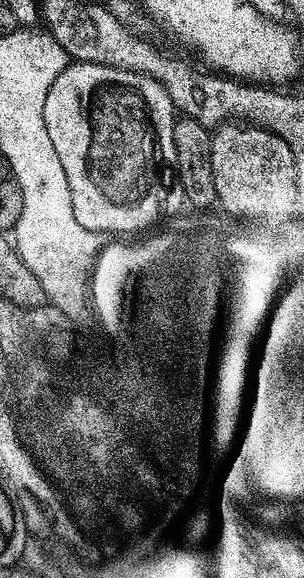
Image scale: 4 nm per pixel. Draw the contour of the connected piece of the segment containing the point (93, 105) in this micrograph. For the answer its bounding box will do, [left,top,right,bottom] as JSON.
[44,61,184,236]

